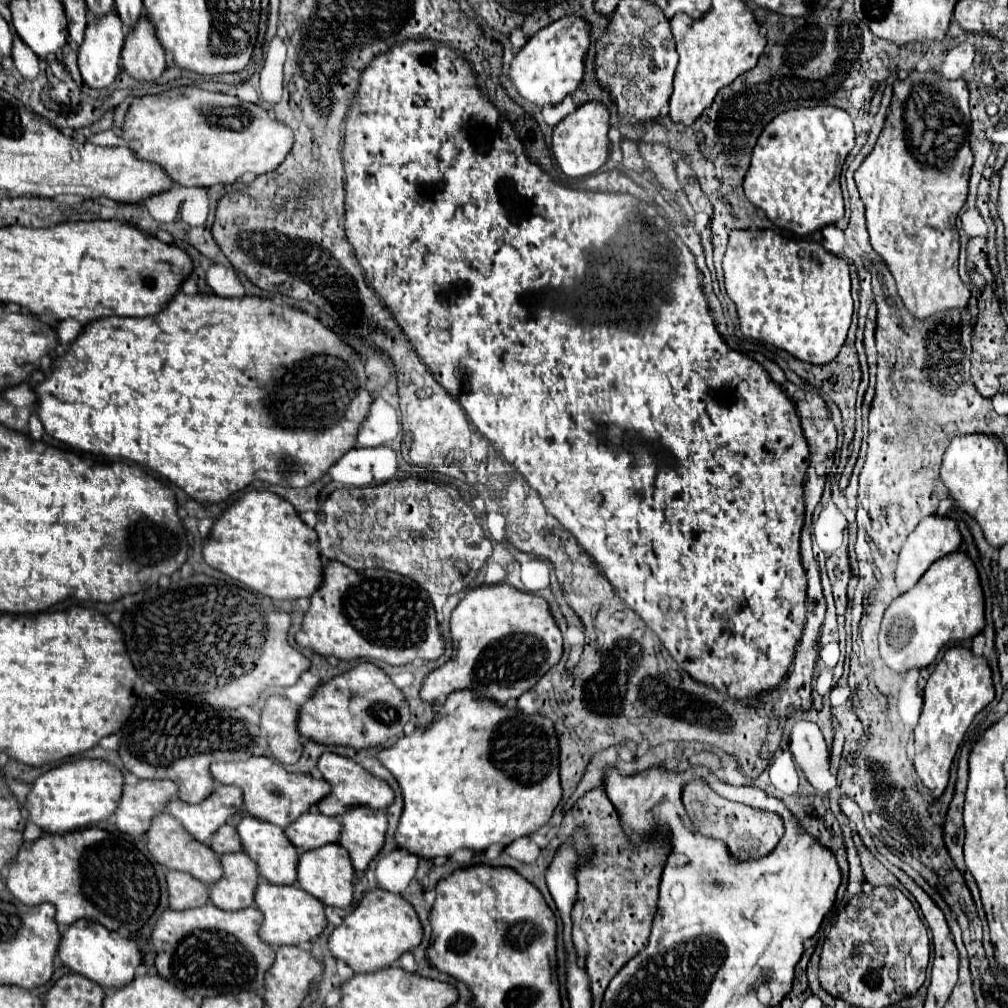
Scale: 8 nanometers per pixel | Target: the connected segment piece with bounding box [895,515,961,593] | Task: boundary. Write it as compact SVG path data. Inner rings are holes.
M929 515L927 519L923 519L915 527L915 531L907 537L907 541L903 543L903 547L899 551L899 561L897 561L897 571L895 571L895 581L897 581L899 593L909 591L921 579L921 575L929 569L929 563L957 551L959 545L961 545L961 533L953 519L939 517L939 515Z

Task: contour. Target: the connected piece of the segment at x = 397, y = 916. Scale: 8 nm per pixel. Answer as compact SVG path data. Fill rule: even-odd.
M373 889L363 895L357 907L343 917L343 923L329 935L329 951L335 959L345 961L355 973L373 973L393 965L401 953L417 947L421 937L423 929L413 907L401 895Z

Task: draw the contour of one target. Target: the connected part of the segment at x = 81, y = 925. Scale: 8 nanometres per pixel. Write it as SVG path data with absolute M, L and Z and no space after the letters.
M83 919L63 929L57 957L69 971L95 981L103 989L117 989L121 985L127 985L135 977L135 969L141 963L141 951L135 941L125 939L115 931L109 931L103 925Z

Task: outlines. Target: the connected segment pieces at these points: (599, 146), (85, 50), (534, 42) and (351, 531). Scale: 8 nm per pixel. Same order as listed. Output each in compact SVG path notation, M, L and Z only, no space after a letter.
M595 101L583 103L581 107L577 107L575 113L565 117L553 129L553 139L551 139L551 151L561 171L567 177L587 177L597 173L609 155L607 131L609 131L609 111L601 103Z
M109 13L105 21L91 19L85 31L85 41L79 47L79 71L83 81L91 89L107 89L115 81L119 73L119 57L123 43L125 43L125 29L121 29L121 21L117 21L117 13Z
M573 15L563 17L563 19L543 27L541 31L537 31L533 37L529 37L525 47L511 61L509 83L513 83L515 89L519 91L519 95L531 105L537 105L537 107L559 105L567 95L571 95L577 89L577 85L583 79L583 57L587 53L587 47L589 47L589 25L581 17L573 17Z
M421 477L391 479L387 483L363 489L335 489L319 505L321 509L317 511L317 523L313 529L317 533L321 559L333 559L357 571L371 567L387 569L413 579L429 593L453 595L465 589L491 555L491 543L477 523L473 507L467 505L459 491L451 485L425 481Z

